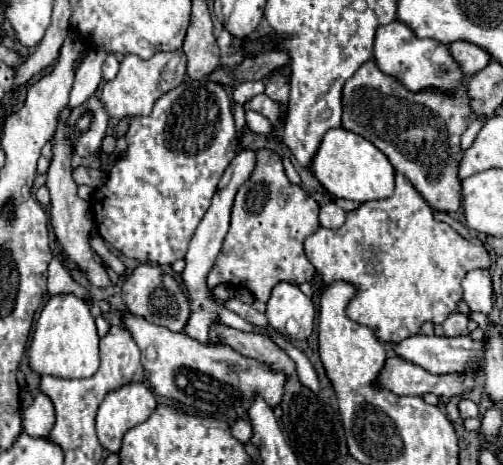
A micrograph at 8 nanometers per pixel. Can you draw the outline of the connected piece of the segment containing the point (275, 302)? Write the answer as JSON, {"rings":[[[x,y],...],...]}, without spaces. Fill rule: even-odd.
{"rings":[[[281,283],[273,289],[267,311],[269,325],[291,341],[303,341],[311,335],[315,323],[315,305],[297,285]]]}

